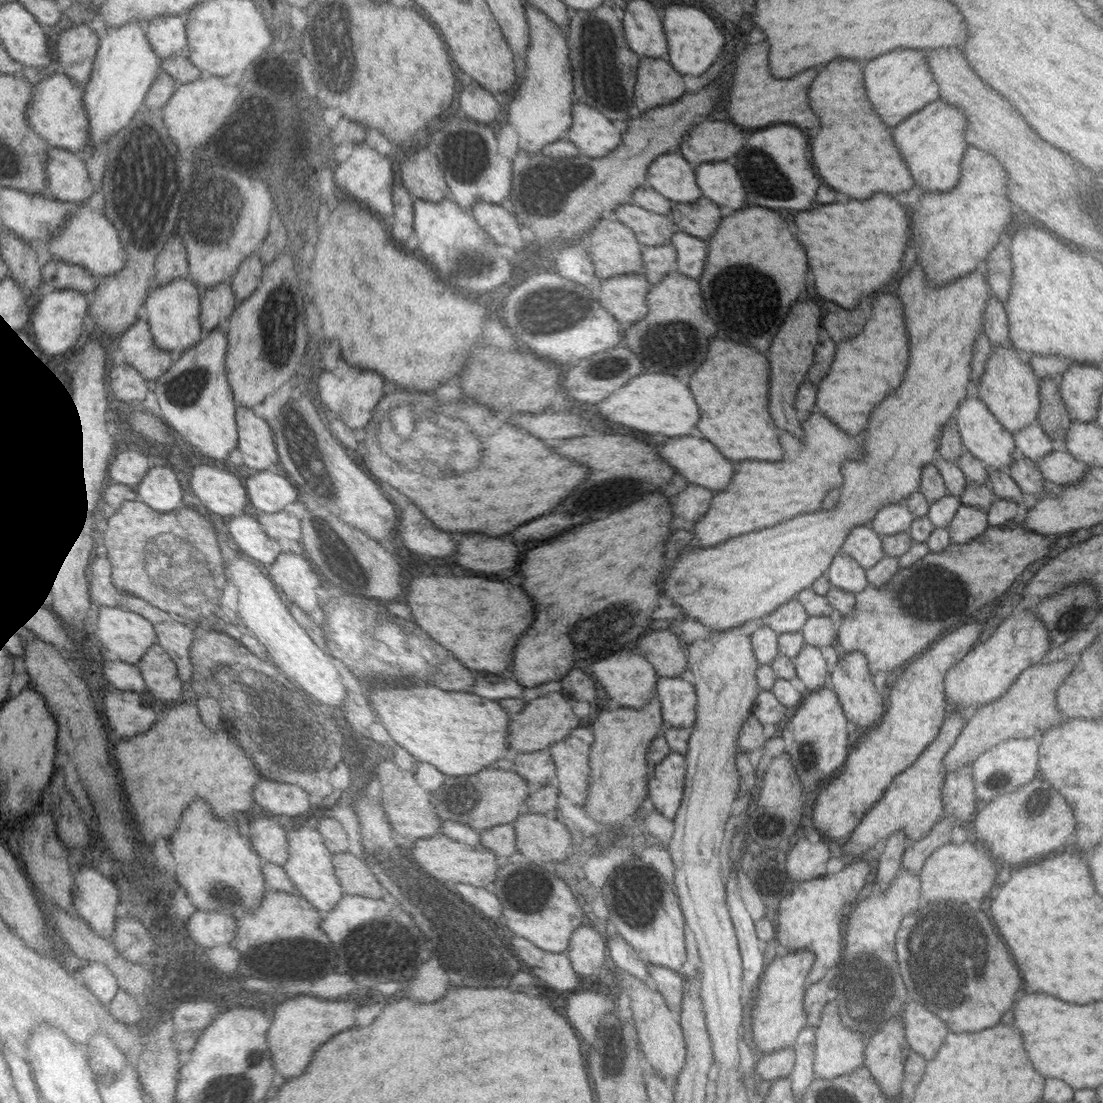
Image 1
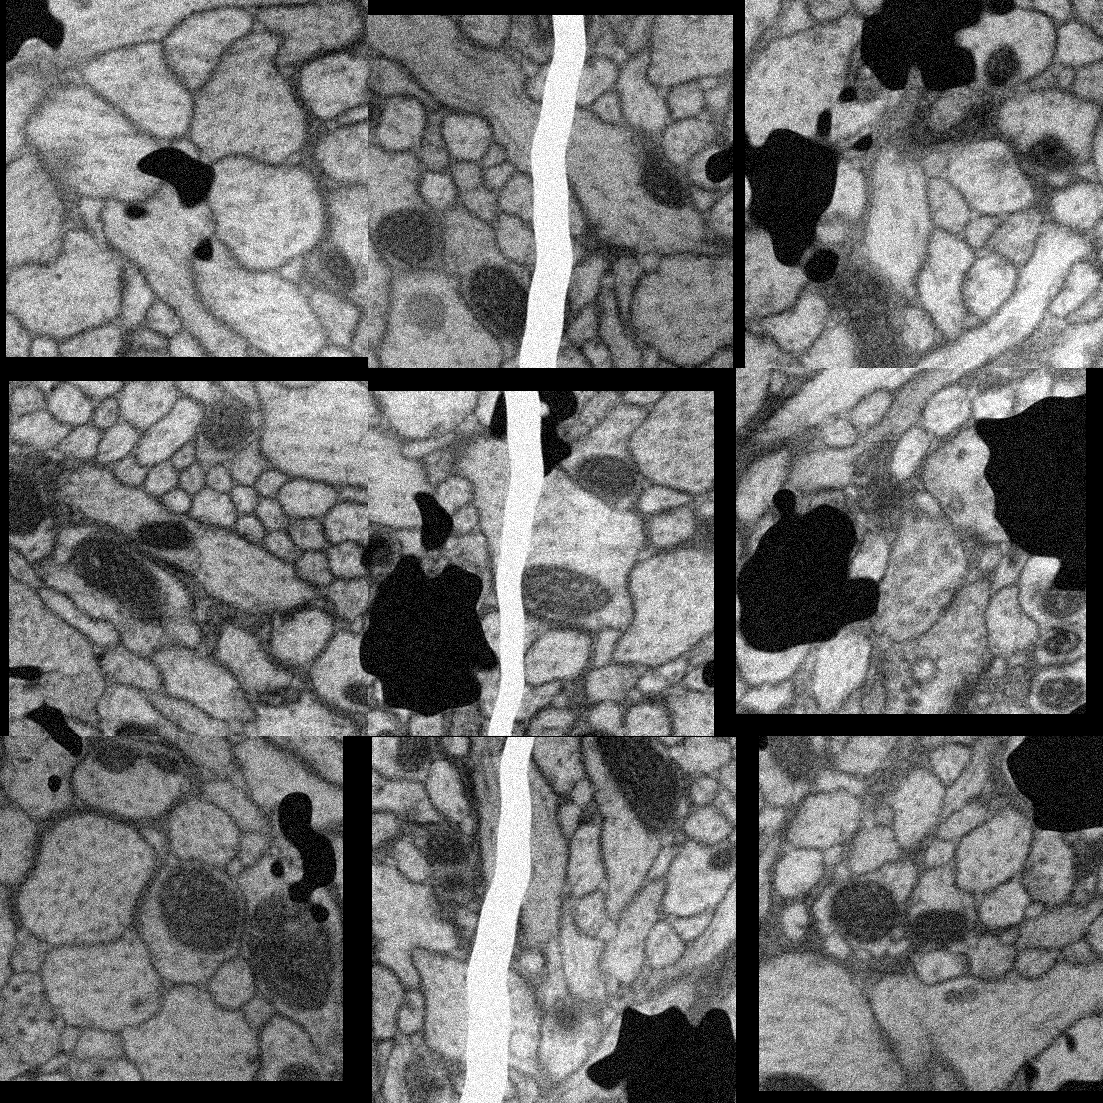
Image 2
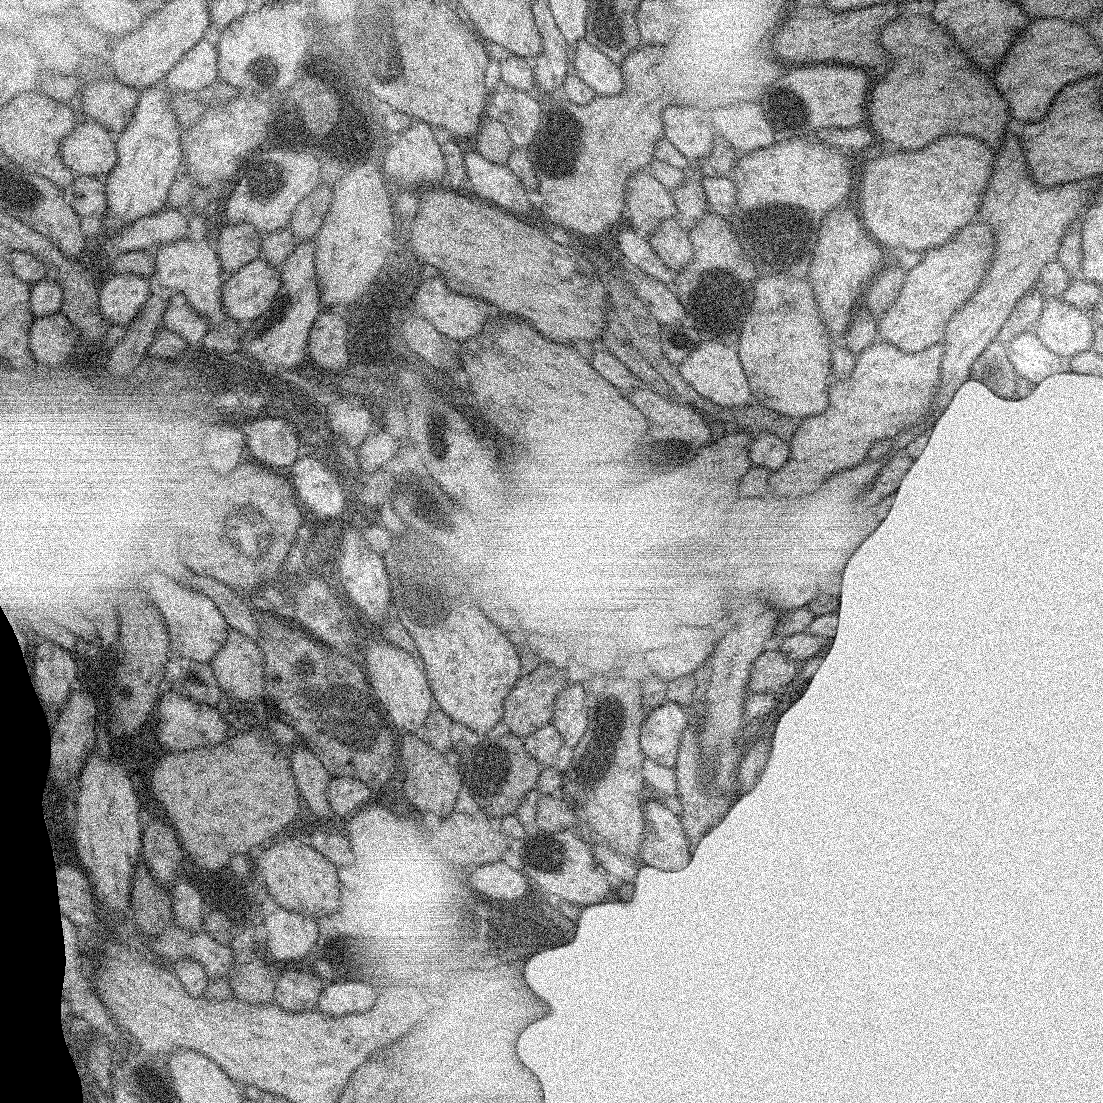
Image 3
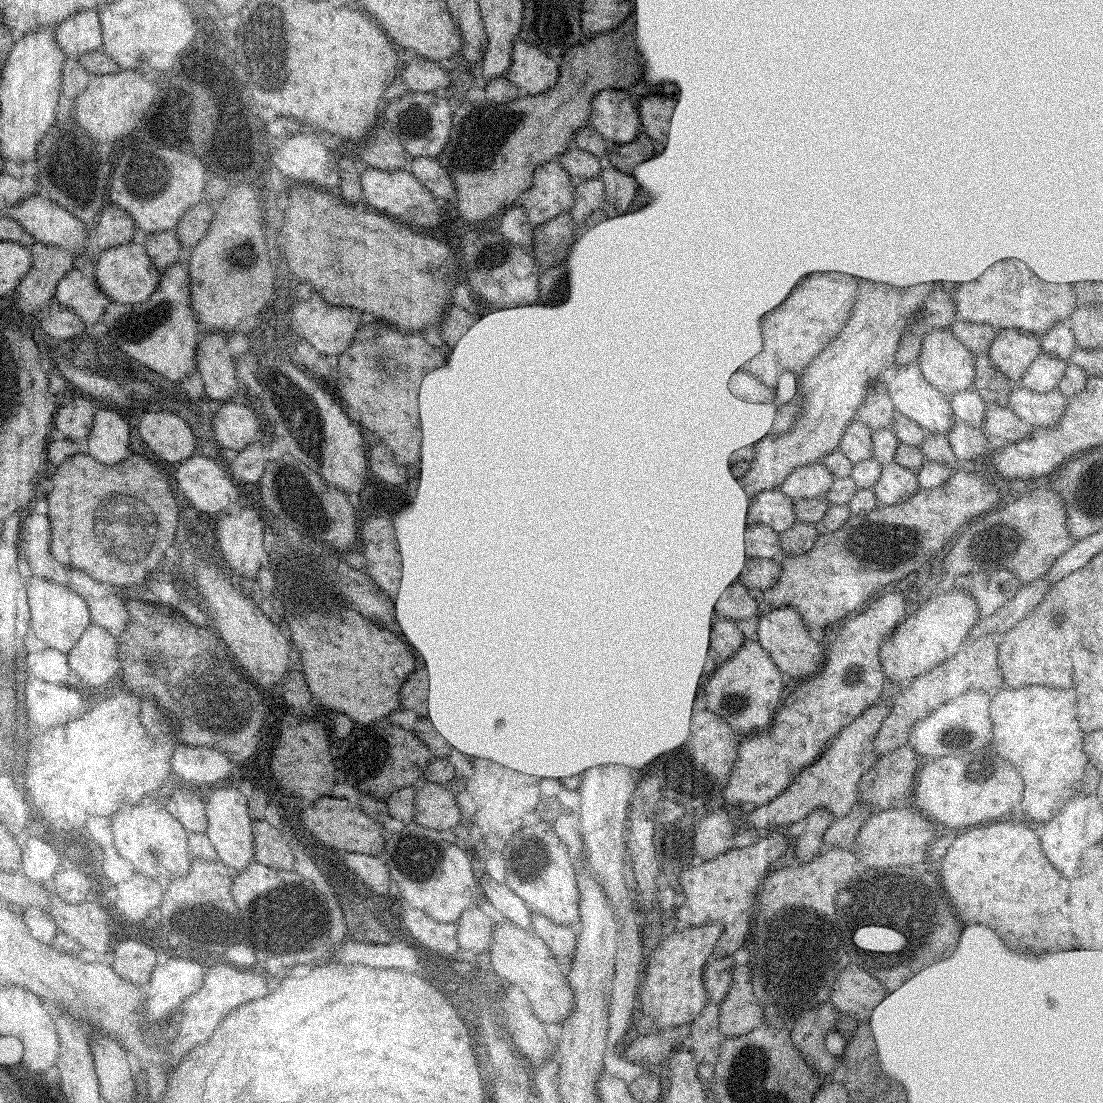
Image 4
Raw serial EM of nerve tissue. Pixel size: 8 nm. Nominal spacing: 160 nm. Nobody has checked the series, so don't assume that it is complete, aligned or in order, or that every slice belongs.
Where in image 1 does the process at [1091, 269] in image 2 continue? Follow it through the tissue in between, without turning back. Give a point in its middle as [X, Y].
[138, 344]

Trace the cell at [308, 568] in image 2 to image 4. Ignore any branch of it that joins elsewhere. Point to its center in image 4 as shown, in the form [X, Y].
[800, 540]

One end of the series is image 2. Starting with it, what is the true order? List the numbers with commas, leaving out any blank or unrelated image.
2, 3, 4, 1

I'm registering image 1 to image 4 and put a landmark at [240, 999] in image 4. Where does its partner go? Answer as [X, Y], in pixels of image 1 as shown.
[328, 1034]

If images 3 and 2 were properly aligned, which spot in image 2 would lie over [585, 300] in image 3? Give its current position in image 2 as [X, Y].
[667, 314]

